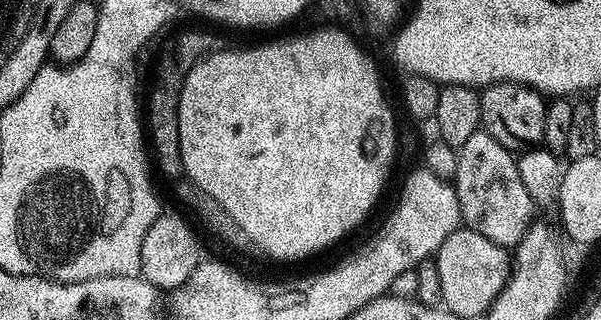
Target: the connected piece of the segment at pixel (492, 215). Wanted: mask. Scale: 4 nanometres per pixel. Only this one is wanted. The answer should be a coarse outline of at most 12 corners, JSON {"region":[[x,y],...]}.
{"region":[[480,129],[457,150],[466,229],[514,248],[537,210],[517,158]]}

